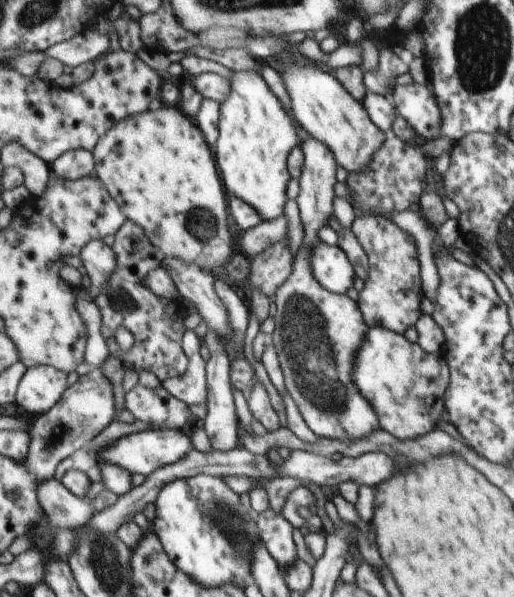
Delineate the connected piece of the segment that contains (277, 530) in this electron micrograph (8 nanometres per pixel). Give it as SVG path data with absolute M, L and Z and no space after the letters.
M269 508L255 516L261 541L281 569L289 568L297 557L293 539L294 527L280 514Z

